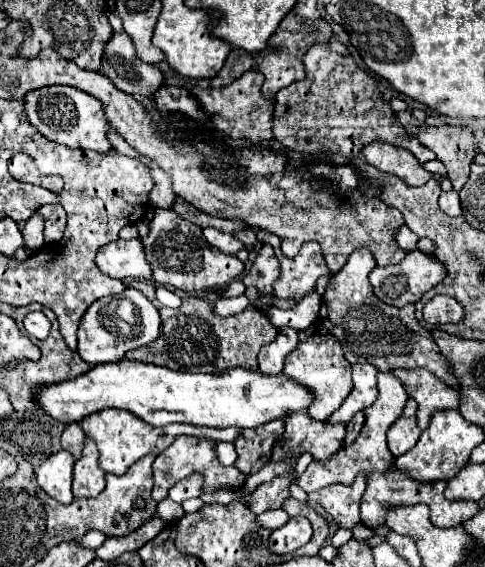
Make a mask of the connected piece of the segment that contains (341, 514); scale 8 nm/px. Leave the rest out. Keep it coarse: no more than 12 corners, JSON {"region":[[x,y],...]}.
{"region":[[343,485],[309,493],[333,523],[353,529],[359,519],[361,491],[343,493]]}

